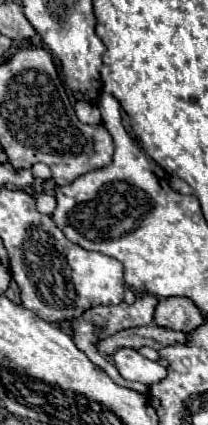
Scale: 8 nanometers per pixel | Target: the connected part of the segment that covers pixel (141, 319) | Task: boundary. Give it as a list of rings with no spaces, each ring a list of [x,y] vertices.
[[[141,294],[141,296],[137,296],[137,300],[135,300],[133,304],[121,302],[121,304],[117,304],[117,306],[93,306],[93,308],[85,310],[81,316],[69,320],[69,322],[71,322],[71,330],[73,330],[73,340],[75,340],[77,348],[79,348],[81,352],[85,352],[85,354],[91,358],[91,362],[95,362],[99,368],[103,368],[113,380],[117,380],[117,384],[125,384],[125,386],[129,386],[129,388],[137,388],[137,392],[145,392],[145,394],[149,392],[149,388],[145,388],[145,384],[131,384],[131,382],[127,382],[125,378],[121,378],[121,374],[117,372],[115,364],[111,364],[109,360],[103,360],[103,356],[101,356],[99,350],[97,350],[97,344],[99,344],[101,340],[105,340],[105,338],[109,338],[109,336],[113,336],[113,334],[125,330],[125,328],[135,328],[135,326],[153,324],[153,314],[155,314],[157,302],[159,302],[159,300],[157,300],[153,294]]]

